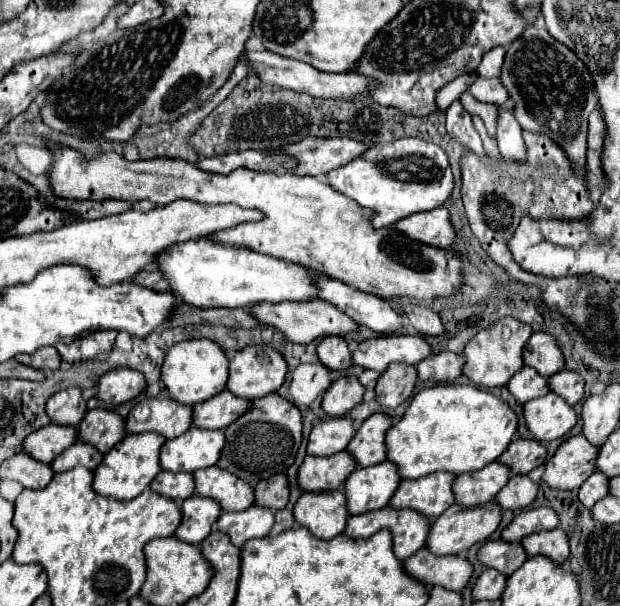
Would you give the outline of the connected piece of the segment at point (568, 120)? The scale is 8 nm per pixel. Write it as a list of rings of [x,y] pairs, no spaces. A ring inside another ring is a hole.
[[[530,26],[522,34],[522,38],[514,40],[508,46],[500,78],[516,104],[514,116],[522,130],[544,134],[550,140],[554,140],[568,156],[574,174],[586,182],[588,196],[594,202],[594,206],[598,206],[602,188],[590,184],[586,168],[588,116],[598,106],[596,86],[590,70],[568,46],[552,38],[546,28]]]

